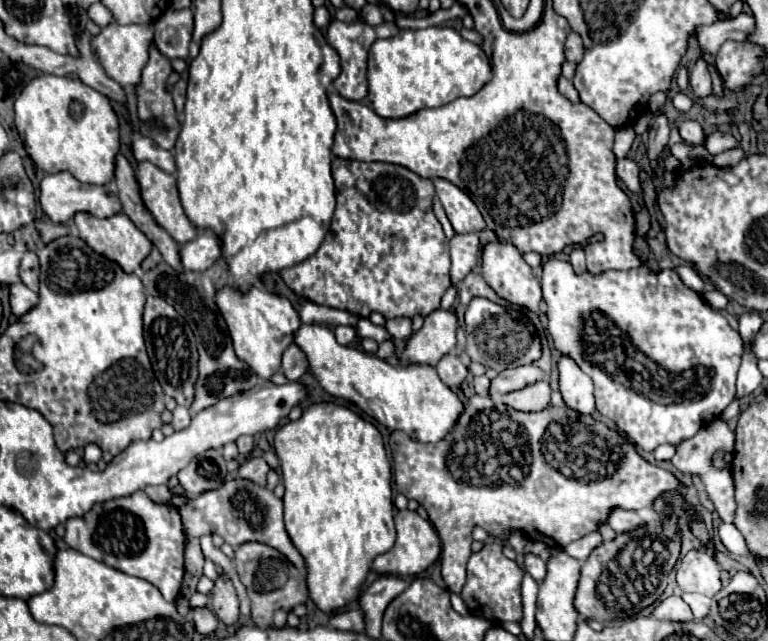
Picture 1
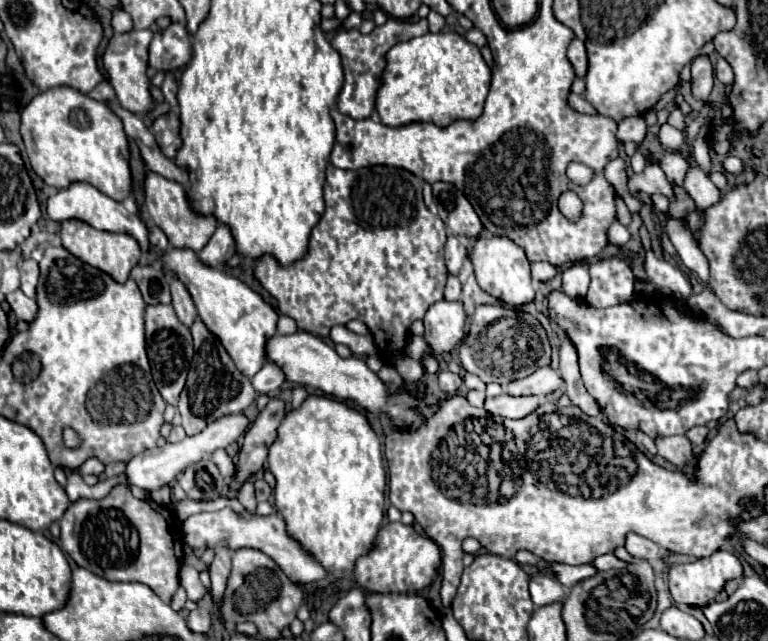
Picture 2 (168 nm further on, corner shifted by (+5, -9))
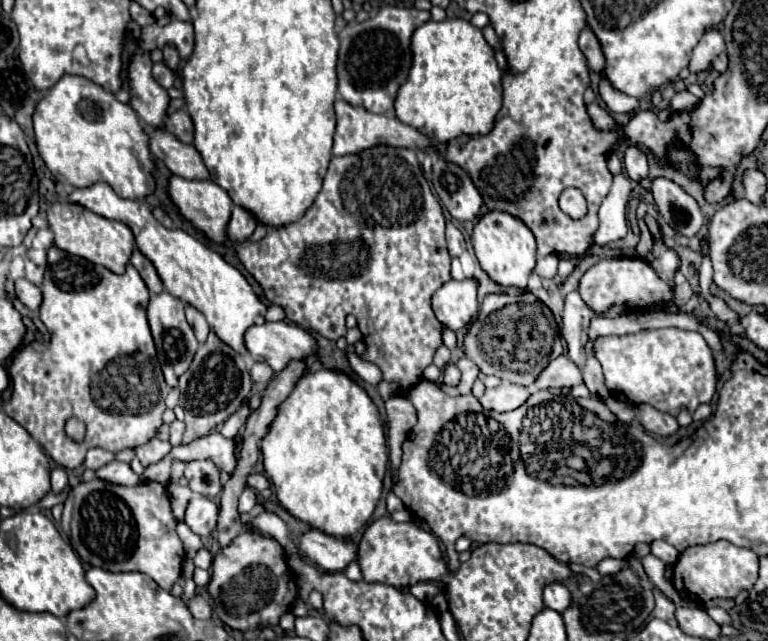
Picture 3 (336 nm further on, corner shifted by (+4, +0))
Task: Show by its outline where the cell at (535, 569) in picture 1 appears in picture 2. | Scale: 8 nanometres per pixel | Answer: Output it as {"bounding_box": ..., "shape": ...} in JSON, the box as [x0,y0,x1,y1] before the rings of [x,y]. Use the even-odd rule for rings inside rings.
{"bounding_box":[530,574,564,606],"shape":[[[534,574],[530,580],[530,594],[532,602],[536,606],[548,606],[548,604],[560,604],[564,600],[564,588],[562,584],[546,574]]]}

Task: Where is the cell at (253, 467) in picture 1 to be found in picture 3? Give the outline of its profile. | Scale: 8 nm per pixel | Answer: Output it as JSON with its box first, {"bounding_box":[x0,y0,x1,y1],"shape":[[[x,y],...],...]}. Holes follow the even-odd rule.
{"bounding_box":[239,487,257,513],"shape":[[[245,487],[243,495],[239,497],[239,513],[249,513],[257,503],[257,493],[251,487]]]}

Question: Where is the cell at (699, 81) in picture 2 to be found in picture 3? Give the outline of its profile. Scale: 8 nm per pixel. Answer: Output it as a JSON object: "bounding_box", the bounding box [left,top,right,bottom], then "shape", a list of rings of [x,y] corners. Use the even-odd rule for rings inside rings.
{"bounding_box":[689,29,725,73],"shape":[[[711,29],[703,35],[703,39],[697,43],[697,47],[693,49],[691,61],[689,61],[689,71],[693,73],[701,73],[707,71],[713,63],[713,59],[725,49],[723,37],[717,29]]]}

